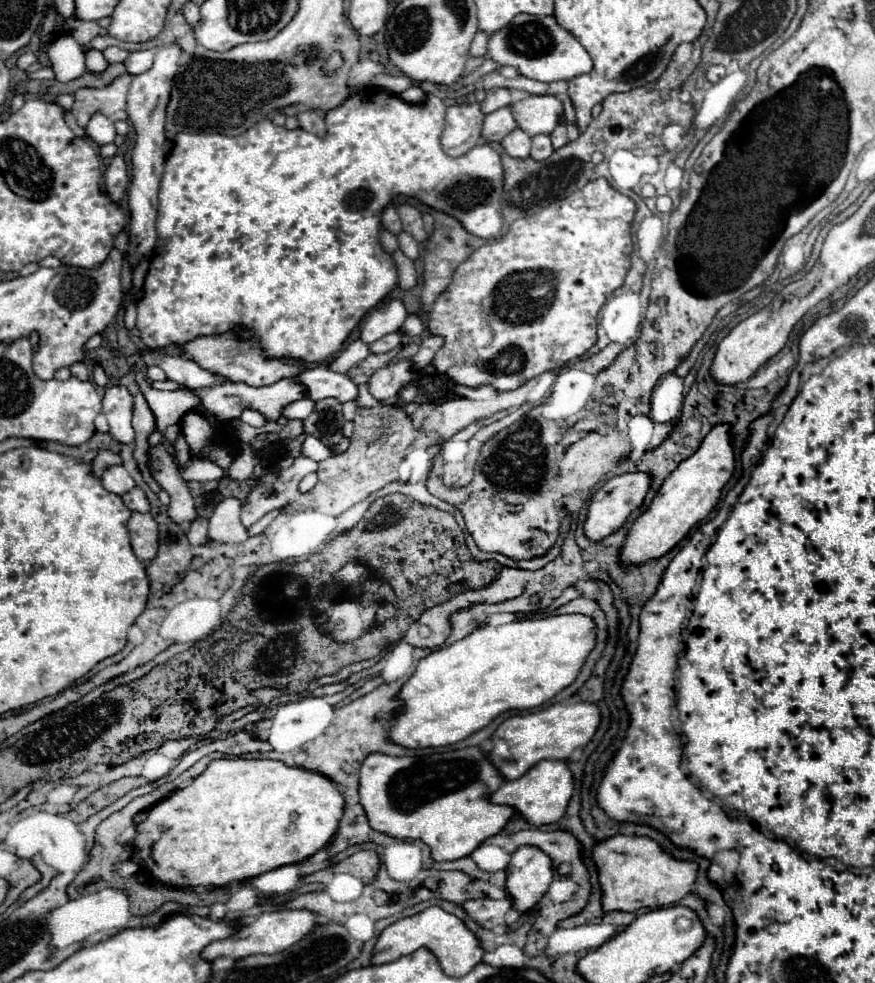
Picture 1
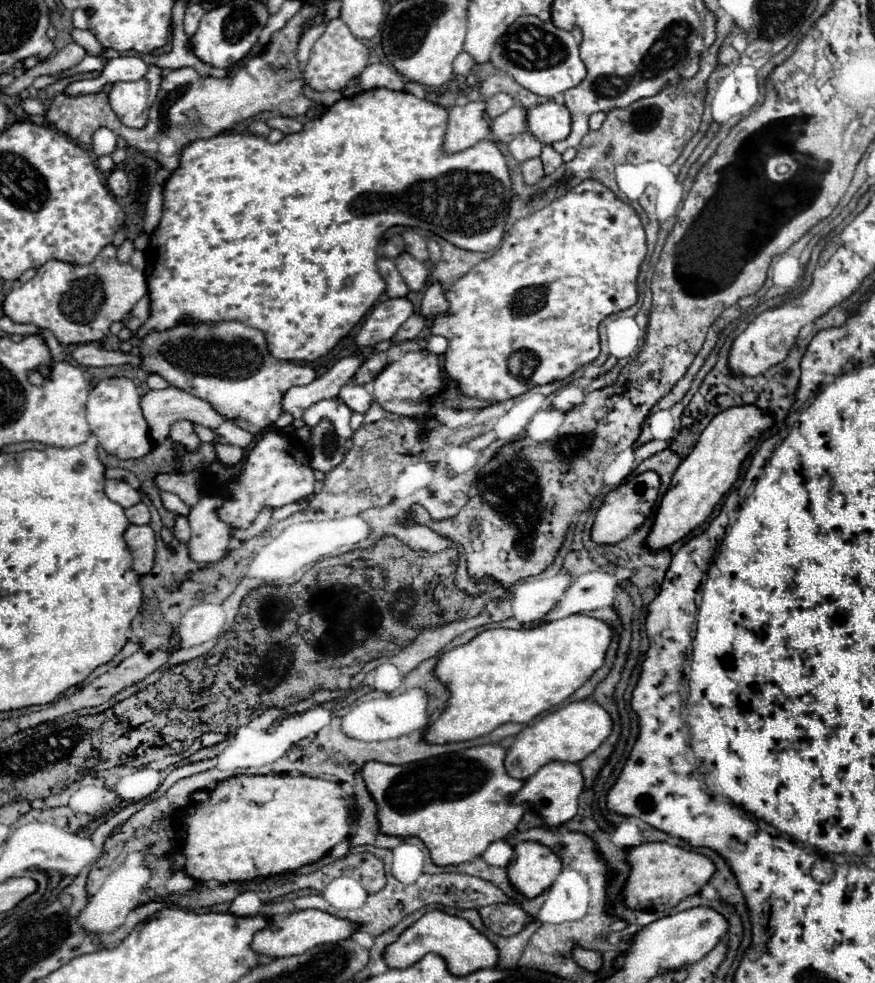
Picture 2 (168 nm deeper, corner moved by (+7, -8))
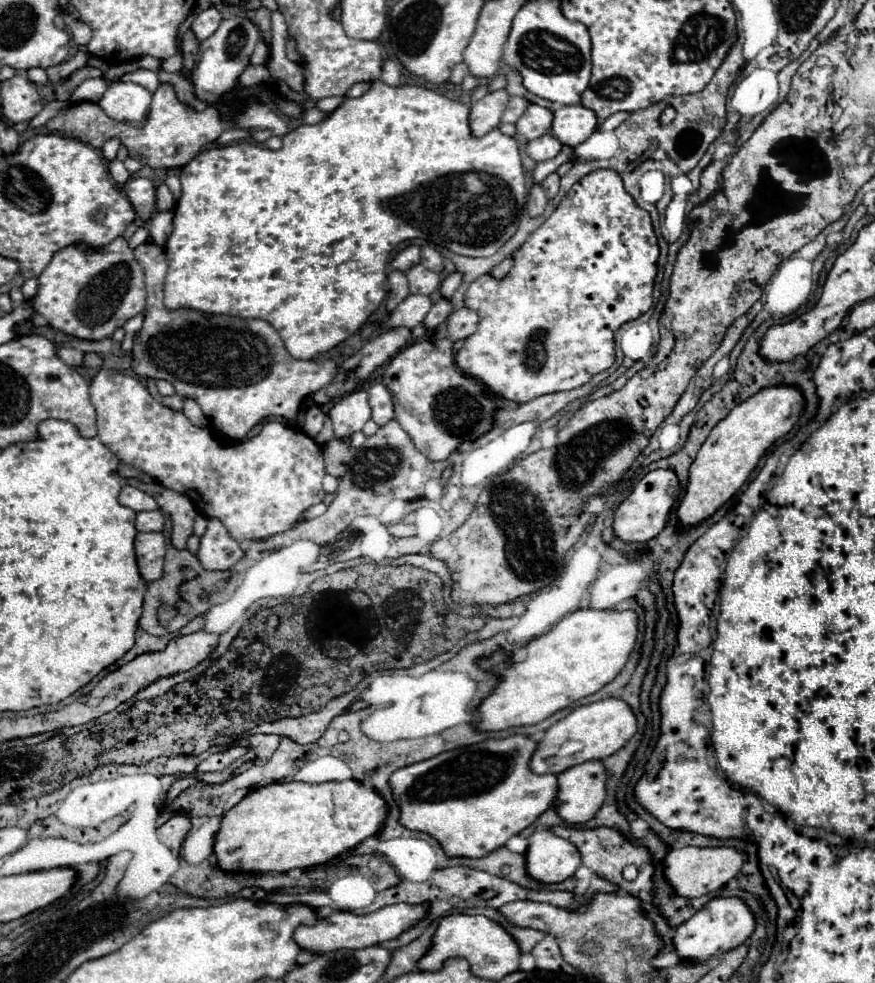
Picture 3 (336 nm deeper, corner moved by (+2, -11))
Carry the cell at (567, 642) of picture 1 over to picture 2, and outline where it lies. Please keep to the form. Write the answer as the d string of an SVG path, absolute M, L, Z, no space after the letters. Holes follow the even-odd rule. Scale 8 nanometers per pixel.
M573 614L521 630L483 630L471 642L439 656L433 674L447 686L449 702L423 734L427 744L453 744L489 734L501 724L527 724L569 698L601 668L611 628L591 616Z

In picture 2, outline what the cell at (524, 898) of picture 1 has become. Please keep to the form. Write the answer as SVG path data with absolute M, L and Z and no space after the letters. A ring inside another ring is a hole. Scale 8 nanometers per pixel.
M521 842L513 850L513 860L507 866L511 886L525 898L537 898L549 890L557 874L561 872L561 860L547 848L535 842Z

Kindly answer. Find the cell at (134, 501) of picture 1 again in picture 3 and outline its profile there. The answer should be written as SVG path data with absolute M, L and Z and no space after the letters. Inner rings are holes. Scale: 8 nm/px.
M142 511L136 517L136 529L138 531L162 531L164 517L160 511Z

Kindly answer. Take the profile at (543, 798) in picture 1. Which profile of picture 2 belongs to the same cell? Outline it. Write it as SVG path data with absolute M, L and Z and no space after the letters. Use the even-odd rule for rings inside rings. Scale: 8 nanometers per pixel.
M551 762L551 764L545 764L543 768L539 768L537 774L529 776L523 782L523 788L511 798L511 802L531 806L531 810L535 814L539 814L549 828L555 828L555 826L569 822L575 816L581 790L583 790L583 776L581 776L581 770L577 764Z

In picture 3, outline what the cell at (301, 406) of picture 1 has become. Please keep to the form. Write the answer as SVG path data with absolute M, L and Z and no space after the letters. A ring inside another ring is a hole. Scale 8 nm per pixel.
M360 389L344 395L340 401L332 405L328 415L332 417L336 437L354 435L356 431L362 431L366 421L372 417L372 409L368 405L368 393Z

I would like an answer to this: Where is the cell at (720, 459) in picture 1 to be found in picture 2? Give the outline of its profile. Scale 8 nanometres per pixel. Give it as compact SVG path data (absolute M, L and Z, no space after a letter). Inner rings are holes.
M735 406L723 410L709 422L691 454L681 462L681 466L673 474L671 486L657 508L653 528L645 540L651 552L659 552L671 546L673 542L679 542L683 536L687 536L691 530L701 526L711 516L713 508L719 504L723 494L737 480L741 462L751 452L761 432L767 430L771 424L773 422L769 416L763 416L759 408L751 406Z

